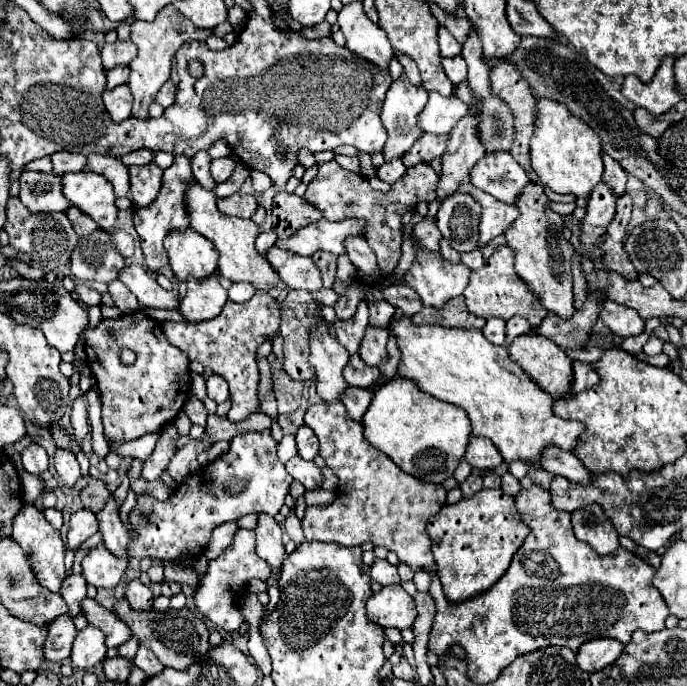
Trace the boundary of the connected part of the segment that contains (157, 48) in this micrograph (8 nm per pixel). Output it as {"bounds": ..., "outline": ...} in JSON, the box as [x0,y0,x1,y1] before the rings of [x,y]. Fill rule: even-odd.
{"bounds":[130,5,212,119],"outline":[[[166,5],[164,9],[158,11],[154,21],[134,21],[130,27],[130,41],[138,47],[136,59],[130,63],[130,91],[134,95],[134,107],[132,107],[132,117],[136,119],[148,119],[148,107],[154,101],[156,93],[160,87],[170,79],[170,67],[172,67],[172,57],[176,49],[190,39],[206,41],[212,35],[212,29],[200,29],[194,27],[190,19],[186,19],[174,5]]]}

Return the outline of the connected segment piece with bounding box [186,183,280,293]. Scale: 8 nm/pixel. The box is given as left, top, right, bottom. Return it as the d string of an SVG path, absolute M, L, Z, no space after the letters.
M194 183L192 187L188 187L186 193L186 207L188 207L188 215L190 215L190 227L194 231L198 231L200 235L204 235L206 239L210 239L218 253L220 253L220 261L218 261L218 273L222 277L226 277L232 283L250 283L256 291L268 293L270 289L276 289L280 285L280 277L278 273L272 269L270 261L260 255L254 247L254 241L258 237L258 227L254 225L252 219L240 219L240 217L228 217L222 215L216 209L216 197L214 193L202 189L198 183Z

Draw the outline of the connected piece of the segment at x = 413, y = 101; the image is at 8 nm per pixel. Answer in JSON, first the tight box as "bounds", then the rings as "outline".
{"bounds":[382,79,428,161],"outline":[[[408,79],[394,81],[386,93],[382,105],[382,125],[388,131],[388,141],[384,147],[384,159],[392,161],[402,157],[418,137],[422,137],[422,129],[418,127],[418,115],[428,101],[428,93],[424,87],[414,87]]]}

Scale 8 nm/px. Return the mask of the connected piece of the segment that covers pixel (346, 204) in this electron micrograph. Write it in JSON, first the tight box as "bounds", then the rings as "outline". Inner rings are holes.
{"bounds":[306,161,438,271],"outline":[[[336,161],[318,163],[316,177],[308,183],[306,189],[306,201],[312,203],[316,209],[322,211],[328,221],[339,222],[344,219],[362,219],[364,221],[364,239],[370,245],[370,249],[376,255],[378,269],[380,271],[392,271],[400,261],[400,245],[402,245],[402,215],[408,211],[414,211],[418,203],[436,199],[436,187],[438,187],[438,173],[428,165],[420,163],[406,171],[400,181],[392,185],[388,193],[374,191],[368,185],[368,179],[360,173],[346,171]]]}

